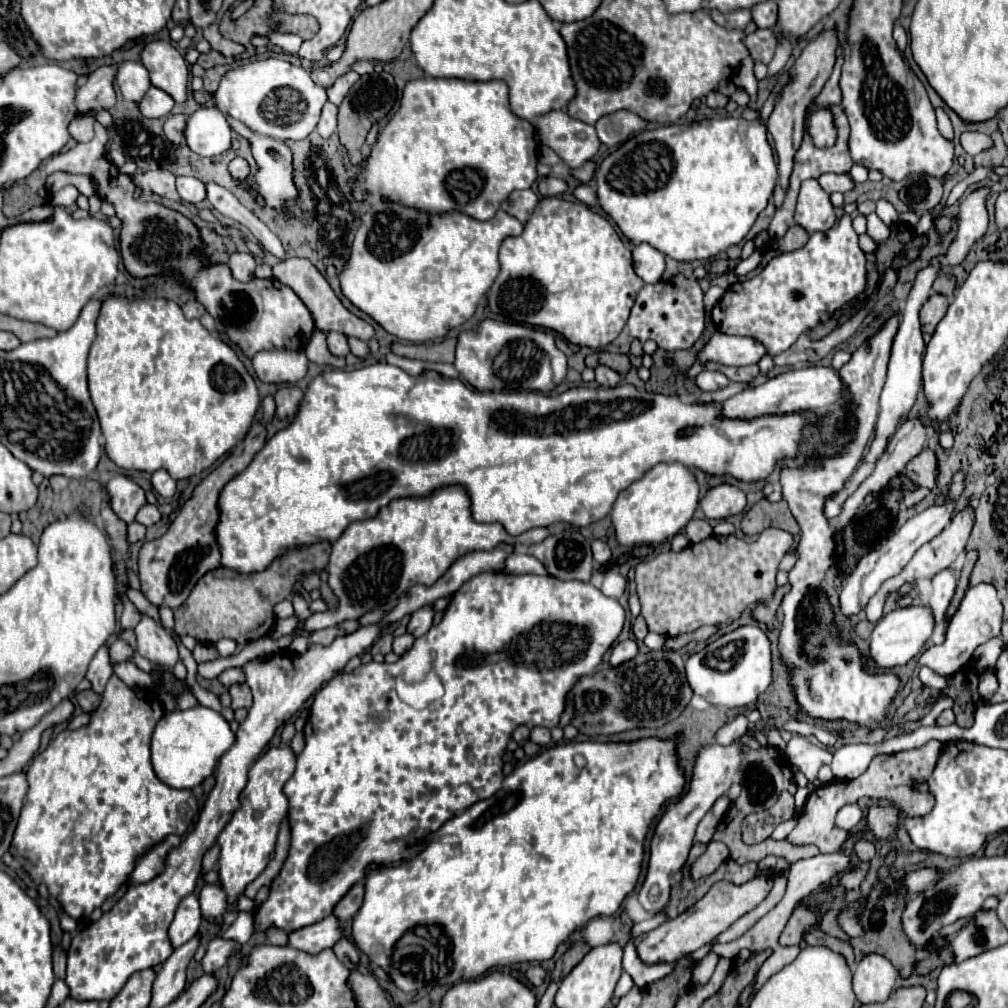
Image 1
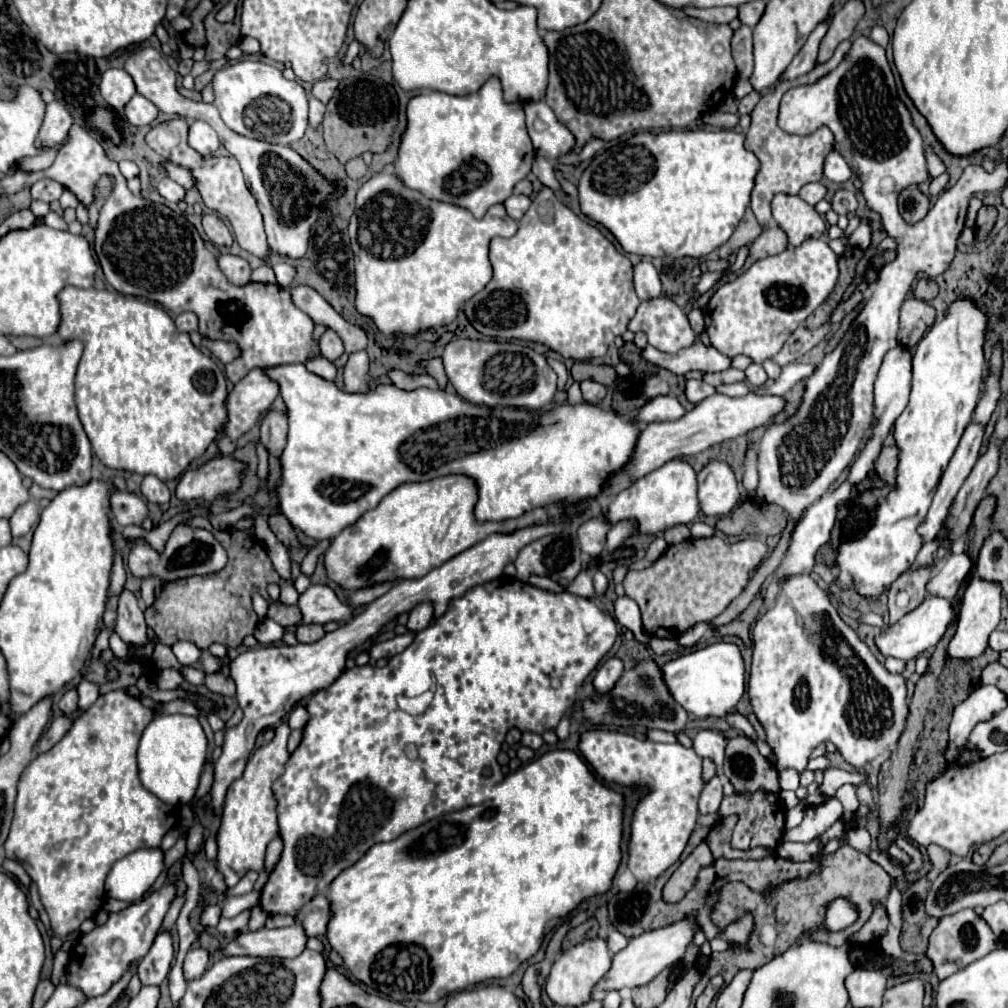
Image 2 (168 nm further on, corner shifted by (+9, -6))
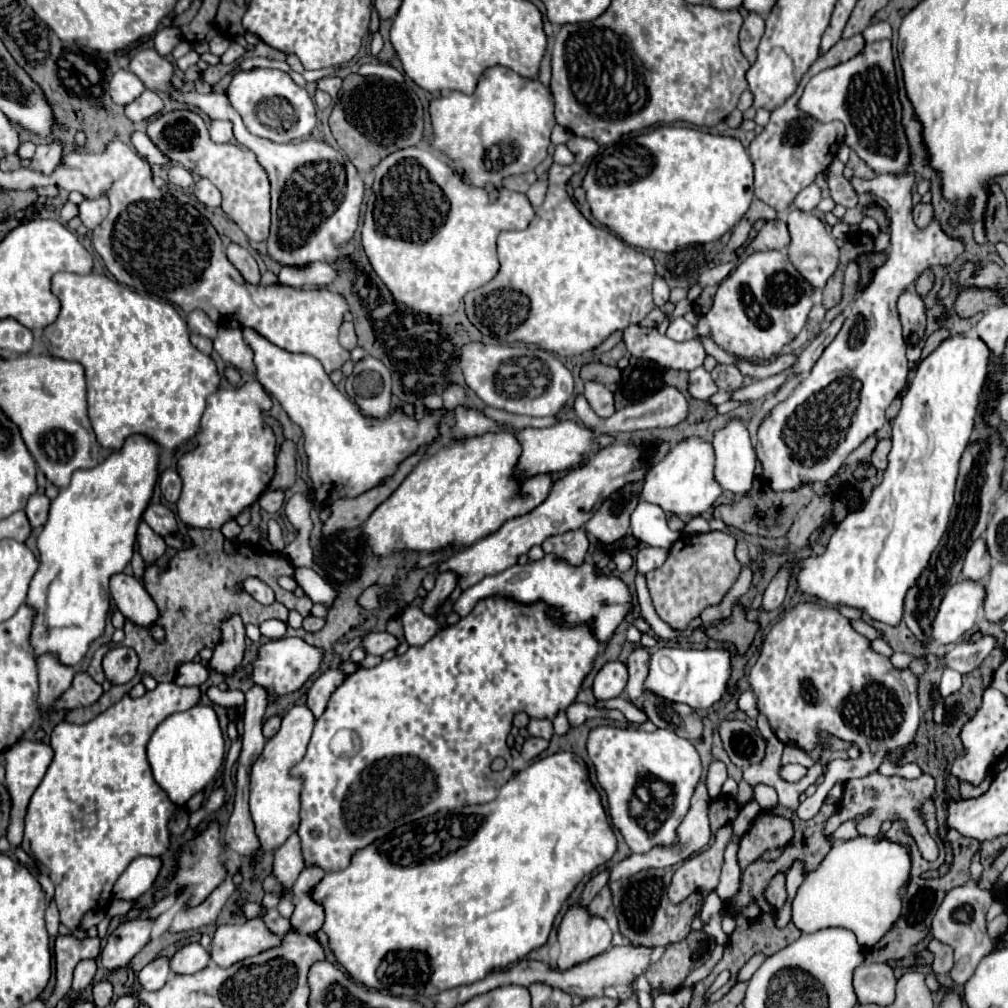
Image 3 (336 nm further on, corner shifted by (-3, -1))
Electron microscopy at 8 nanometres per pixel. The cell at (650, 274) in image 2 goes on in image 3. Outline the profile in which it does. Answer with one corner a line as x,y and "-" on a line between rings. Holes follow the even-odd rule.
655,277
653,301
655,301
655,307
663,307
669,301
669,287
667,287
667,283
661,277

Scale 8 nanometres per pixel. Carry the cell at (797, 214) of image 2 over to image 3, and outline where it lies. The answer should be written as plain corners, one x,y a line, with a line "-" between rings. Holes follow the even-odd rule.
793,209
789,213
787,225
789,225
789,235
791,235
791,243
787,247
787,255
789,255
791,263
801,273
801,277
811,285
813,291
821,291
825,287
827,279
837,269
837,263
839,263
839,247
835,245
831,233
823,225
823,221
817,219
817,217
813,217
811,213
803,213
799,209

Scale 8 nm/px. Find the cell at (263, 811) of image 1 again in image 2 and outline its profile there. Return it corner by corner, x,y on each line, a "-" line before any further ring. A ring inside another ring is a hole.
281,724
275,730
275,738
253,752
253,756
245,766
243,776
235,780
227,790
221,826
217,832
217,846
219,846
217,870
223,874
227,888
233,888
249,870
263,870
267,844
279,834
277,802
273,798
271,786
283,774
285,762
289,760
287,752
289,732
291,732
289,726

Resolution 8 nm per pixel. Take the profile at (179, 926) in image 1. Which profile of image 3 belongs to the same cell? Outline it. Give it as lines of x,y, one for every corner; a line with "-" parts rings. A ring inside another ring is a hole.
157,957
153,959
151,963
147,963
139,975
137,975
137,981
141,985
143,991
157,991
159,987
163,987
163,983
167,981
169,977
169,959
165,957

